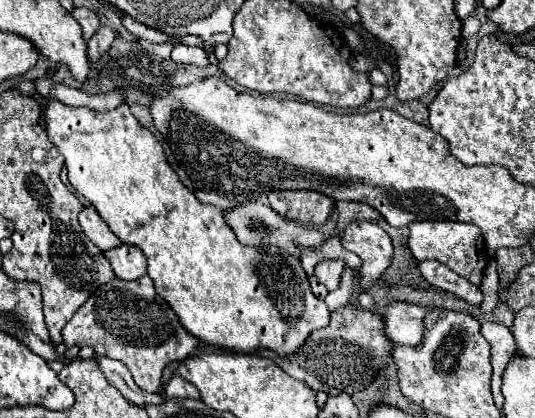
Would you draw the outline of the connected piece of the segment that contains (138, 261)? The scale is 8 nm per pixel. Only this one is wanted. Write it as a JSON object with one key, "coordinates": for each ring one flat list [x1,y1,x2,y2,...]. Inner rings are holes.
{"coordinates":[[120,244,106,252,106,260,112,264,114,274,120,280,136,280,146,274,146,258,140,248,130,244]]}

